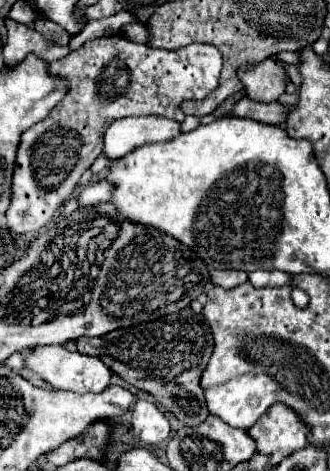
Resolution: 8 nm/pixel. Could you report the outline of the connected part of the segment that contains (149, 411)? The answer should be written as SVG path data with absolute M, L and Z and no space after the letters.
M139 399L133 407L133 431L145 443L161 443L169 437L169 421L153 403Z

